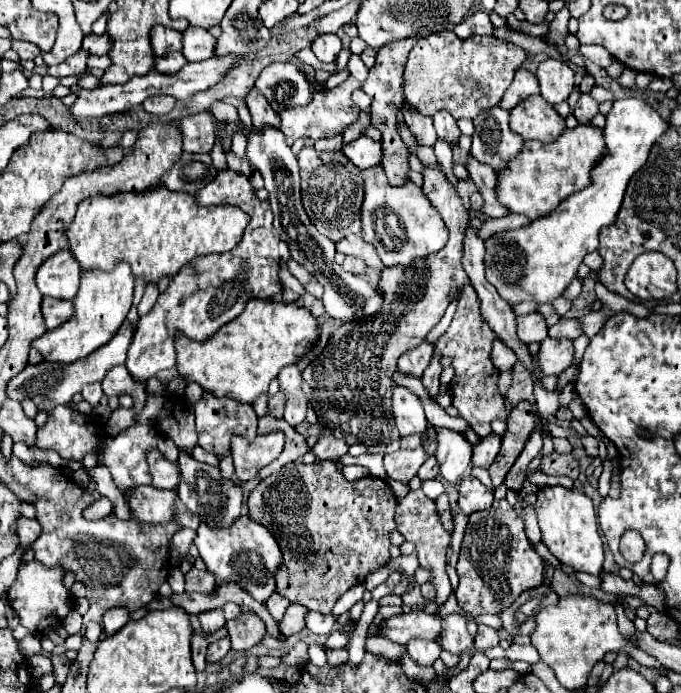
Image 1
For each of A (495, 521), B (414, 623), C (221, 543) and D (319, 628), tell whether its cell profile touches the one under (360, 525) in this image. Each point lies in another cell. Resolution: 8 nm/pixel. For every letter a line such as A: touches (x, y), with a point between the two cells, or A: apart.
A: apart
B: apart
C: touches (275, 540)
D: touches (318, 610)

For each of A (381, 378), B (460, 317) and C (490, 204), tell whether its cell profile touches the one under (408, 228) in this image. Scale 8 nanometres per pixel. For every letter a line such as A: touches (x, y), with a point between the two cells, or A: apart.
A: touches (434, 252)
B: apart
C: apart

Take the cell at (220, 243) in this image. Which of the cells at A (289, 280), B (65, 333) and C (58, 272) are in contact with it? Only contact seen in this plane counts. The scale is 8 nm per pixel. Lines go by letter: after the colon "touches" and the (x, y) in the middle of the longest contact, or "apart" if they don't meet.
A: apart
B: touches (113, 267)
C: touches (74, 258)

